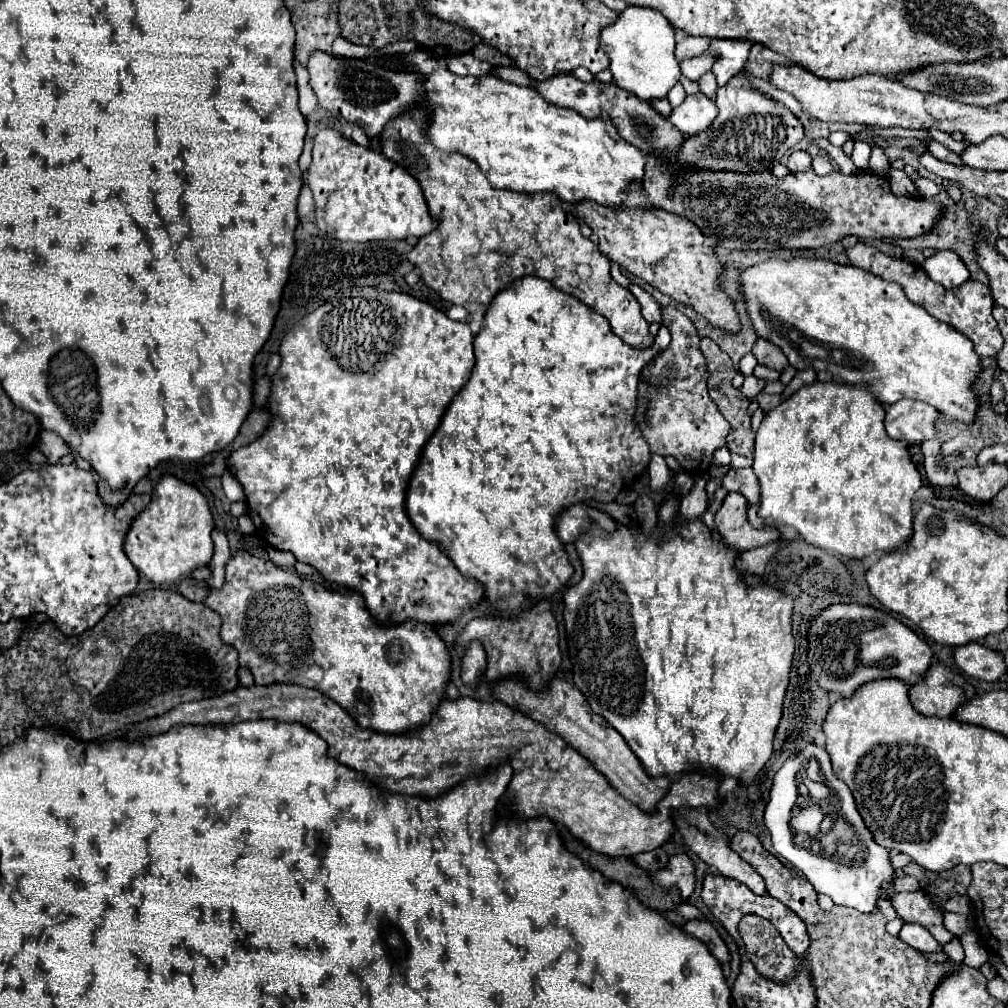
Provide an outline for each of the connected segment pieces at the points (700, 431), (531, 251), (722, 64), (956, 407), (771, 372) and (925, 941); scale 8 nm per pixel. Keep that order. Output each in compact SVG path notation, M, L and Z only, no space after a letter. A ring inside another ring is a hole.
M662 307L662 325L668 327L668 331L672 335L672 341L658 357L648 361L646 367L640 371L634 423L642 431L642 435L648 441L652 453L658 453L662 457L666 457L666 455L676 457L678 463L684 467L684 471L688 475L698 477L698 475L702 475L702 473L706 473L710 469L712 453L726 445L726 437L730 433L730 423L720 415L718 407L714 405L714 401L708 395L706 359L704 359L704 355L700 351L700 337L696 333L694 323L686 315L682 315L678 309Z
M418 105L418 109L410 109L406 117L396 117L390 121L390 125L380 133L382 153L408 169L420 183L428 209L434 219L438 219L438 227L430 231L428 235L420 237L418 245L408 253L408 259L420 269L422 281L426 287L434 289L442 299L462 305L468 313L484 313L490 305L494 293L508 287L514 279L524 275L536 275L558 289L574 295L594 311L602 313L612 331L630 347L644 349L652 345L654 337L648 331L648 323L640 313L640 303L636 297L618 285L610 275L610 259L600 253L598 245L590 239L586 239L580 233L578 219L564 209L564 203L554 197L554 193L516 193L506 189L496 189L488 183L484 173L478 169L478 165L460 155L460 153L442 153L440 149L434 149L430 141L426 141L426 109Z
M712 39L710 51L718 53L718 59L712 67L718 87L726 85L726 81L730 77L734 77L742 71L742 65L746 63L750 47L752 47L752 43L742 41L742 39Z
M768 259L746 269L740 277L746 297L746 307L752 317L758 337L778 345L788 363L796 369L812 367L816 371L830 371L840 383L868 383L870 391L880 403L892 405L904 397L924 401L938 409L940 419L956 423L972 423L980 407L980 397L974 391L978 373L982 371L980 357L974 353L972 341L954 331L950 325L934 319L924 307L906 299L896 283L864 271L854 265L836 265L824 259ZM840 349L844 361L836 363L830 355Z
M757 365L753 371L753 375L764 380L774 381L778 380L781 374L774 369Z
M904 924L900 931L900 939L914 947L916 951L922 953L932 953L932 951L942 951L942 945L926 931L925 927L918 924Z

